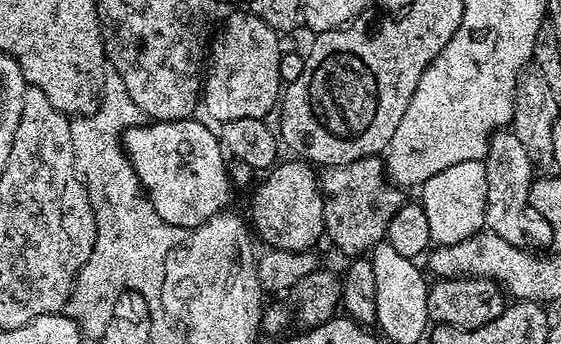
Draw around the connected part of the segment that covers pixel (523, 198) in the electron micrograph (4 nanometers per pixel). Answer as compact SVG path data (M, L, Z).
M497 130L488 140L488 154L482 161L486 170L487 231L498 234L506 242L520 246L524 240L524 212L528 208L528 195L534 179L534 165L522 142L510 130Z

